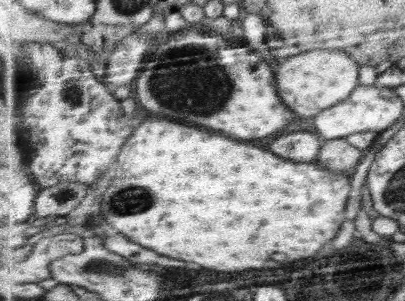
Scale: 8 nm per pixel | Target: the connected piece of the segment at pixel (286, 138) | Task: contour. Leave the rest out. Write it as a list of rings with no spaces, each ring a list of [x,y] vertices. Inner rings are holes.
[[[299,131],[291,135],[280,134],[276,136],[279,139],[271,145],[271,151],[293,161],[316,161],[323,147],[319,135],[319,132],[311,131]]]

